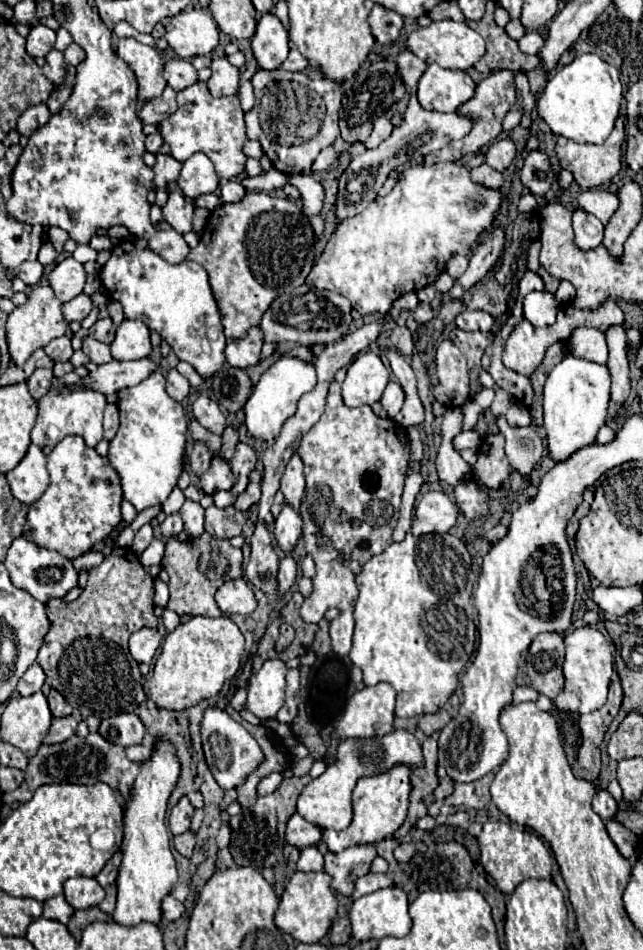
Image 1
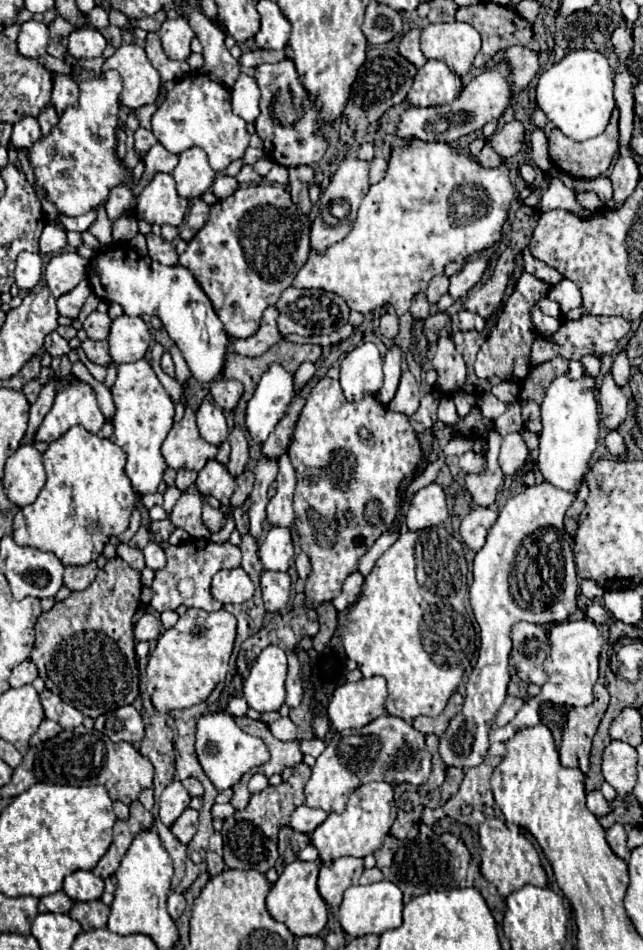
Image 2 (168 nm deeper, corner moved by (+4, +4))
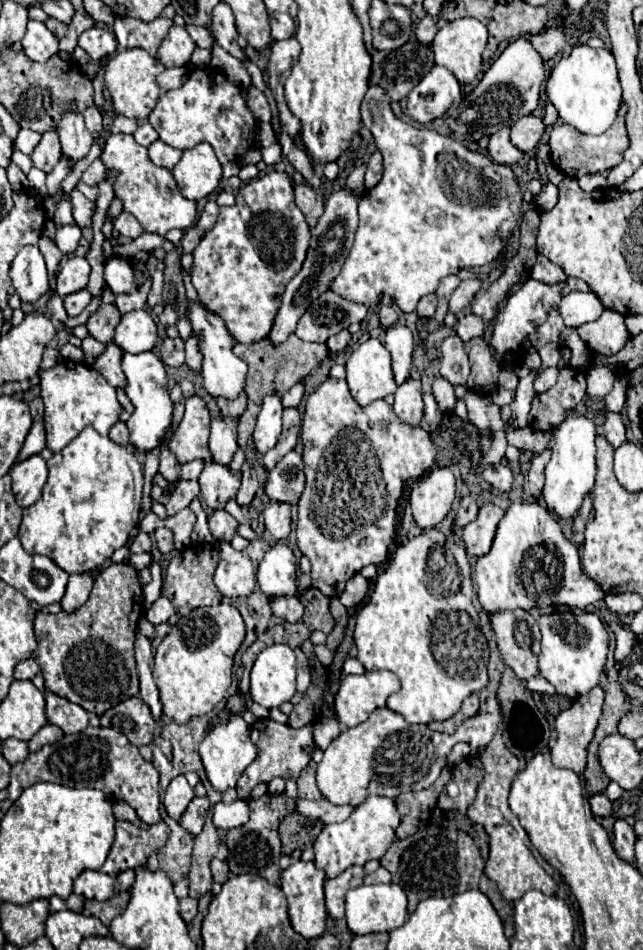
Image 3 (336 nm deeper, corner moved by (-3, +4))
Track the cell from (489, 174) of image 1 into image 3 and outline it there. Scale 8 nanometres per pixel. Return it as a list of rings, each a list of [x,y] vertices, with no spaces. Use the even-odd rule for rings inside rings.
[[[501,128],[499,132],[491,134],[487,150],[489,150],[489,156],[491,156],[497,164],[507,164],[507,166],[517,164],[517,162],[525,156],[519,148],[515,148],[515,146],[511,144],[511,140],[509,140],[509,128]]]

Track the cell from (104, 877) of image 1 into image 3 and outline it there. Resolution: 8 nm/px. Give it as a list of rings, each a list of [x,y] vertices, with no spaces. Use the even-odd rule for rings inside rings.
[[[117,820],[115,822],[115,842],[111,846],[111,852],[101,872],[115,878],[123,870],[143,866],[151,852],[165,846],[169,832],[171,830],[165,822],[157,822],[149,828],[139,828],[131,822]]]

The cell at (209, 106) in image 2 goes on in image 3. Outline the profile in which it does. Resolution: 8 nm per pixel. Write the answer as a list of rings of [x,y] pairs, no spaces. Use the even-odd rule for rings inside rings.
[[[197,68],[181,88],[163,92],[149,114],[149,124],[159,134],[159,140],[179,150],[209,142],[221,164],[239,160],[253,146],[257,132],[257,120],[247,108],[241,88],[213,68]]]

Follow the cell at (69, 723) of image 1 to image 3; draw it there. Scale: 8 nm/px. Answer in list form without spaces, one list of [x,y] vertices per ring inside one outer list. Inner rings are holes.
[[[45,724],[31,740],[29,740],[29,752],[37,752],[45,744],[55,744],[57,740],[63,738],[63,730],[53,724]]]

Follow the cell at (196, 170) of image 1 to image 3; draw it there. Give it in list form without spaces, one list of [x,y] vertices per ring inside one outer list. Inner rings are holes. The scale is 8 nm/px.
[[[203,142],[195,148],[183,150],[181,160],[173,168],[173,176],[181,194],[187,200],[207,198],[213,190],[217,190],[221,182],[221,164],[211,148],[211,144]]]

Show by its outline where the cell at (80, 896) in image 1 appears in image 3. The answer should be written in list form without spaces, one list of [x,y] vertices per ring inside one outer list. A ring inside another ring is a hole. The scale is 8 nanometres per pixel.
[[[85,870],[75,880],[73,892],[87,900],[109,900],[115,894],[115,880],[103,872]]]

